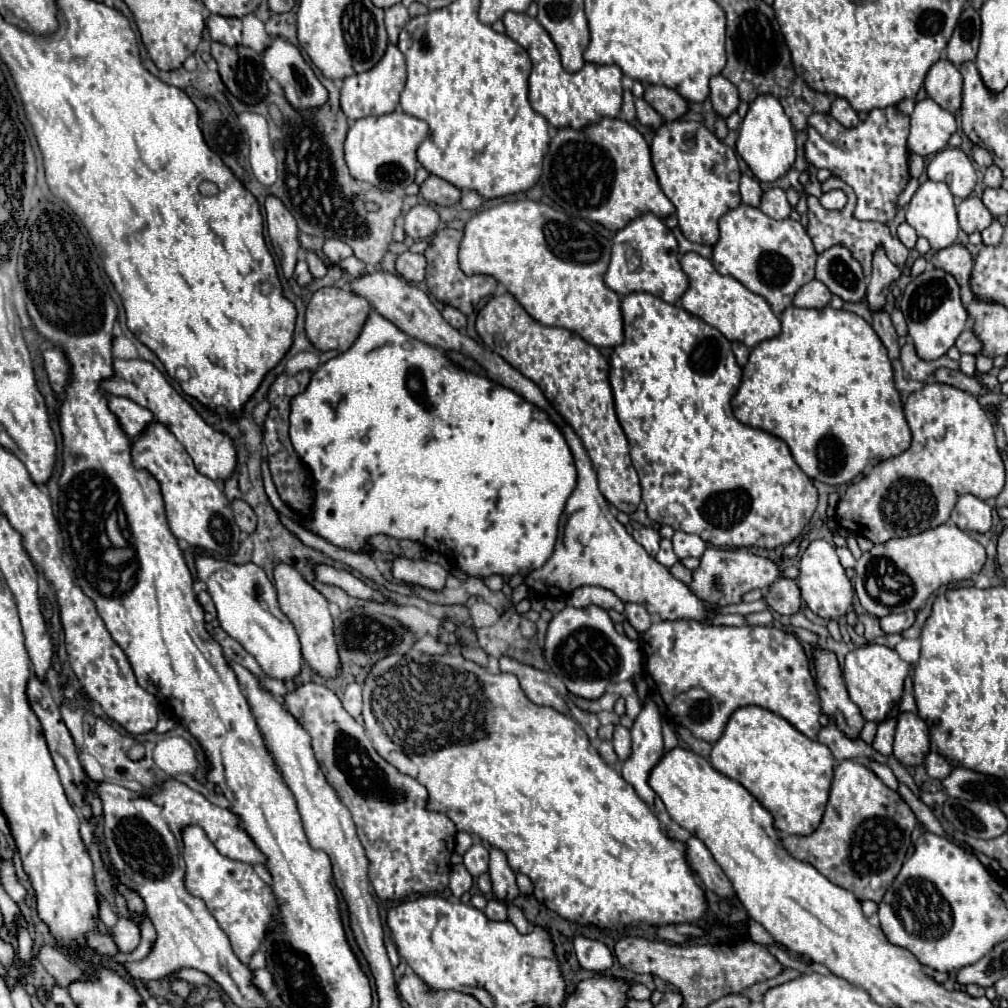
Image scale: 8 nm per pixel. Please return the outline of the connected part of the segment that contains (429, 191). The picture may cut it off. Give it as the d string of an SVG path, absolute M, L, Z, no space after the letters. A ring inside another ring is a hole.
M429 175L429 179L421 185L421 195L433 203L433 205L457 205L461 201L461 189L457 189L455 185L451 185L449 181L437 177L437 175Z

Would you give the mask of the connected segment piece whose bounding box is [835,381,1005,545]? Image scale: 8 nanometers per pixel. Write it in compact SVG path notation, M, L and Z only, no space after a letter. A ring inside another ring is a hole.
M935 381L927 383L921 391L911 393L903 409L913 433L911 447L905 453L875 465L871 473L867 473L861 481L851 483L841 495L835 509L835 519L841 527L855 535L871 539L875 545L885 543L893 537L909 537L927 529L935 529L937 525L947 523L959 495L971 493L987 501L997 497L1005 485L1005 467L995 443L993 423L979 405L977 397L957 387Z

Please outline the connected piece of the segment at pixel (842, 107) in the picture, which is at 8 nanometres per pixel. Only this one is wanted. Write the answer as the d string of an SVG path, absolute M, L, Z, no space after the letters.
M835 97L835 99L833 99L829 113L831 113L841 125L845 125L845 127L857 127L857 125L859 125L857 111L855 111L843 97Z

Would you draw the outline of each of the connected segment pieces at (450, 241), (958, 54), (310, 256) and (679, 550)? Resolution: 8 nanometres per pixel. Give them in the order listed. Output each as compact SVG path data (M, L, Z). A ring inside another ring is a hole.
M441 229L435 233L435 237L431 239L431 247L425 251L425 257L427 257L427 287L429 291L443 303L447 305L453 305L457 307L461 313L469 315L473 313L475 305L479 303L481 295L483 297L489 297L495 293L495 287L497 287L497 281L495 277L491 275L465 275L459 267L459 259L457 259L457 253L459 253L459 243L463 239L463 231L457 231L457 229ZM459 279L471 279L471 281L459 281ZM483 285L483 291L481 287Z
M967 7L961 13L961 19L953 31L953 37L947 45L947 59L953 65L961 65L965 61L975 61L977 45L981 33L981 19L973 7Z
M307 251L307 265L309 265L309 271L311 271L311 275L315 277L315 279L321 279L321 277L325 277L325 273L327 273L327 267L323 265L323 261L313 253L313 251Z
M675 531L671 541L673 541L673 551L677 553L679 559L701 557L703 551L707 549L705 541L699 535L689 535L689 533L683 533L683 531Z

